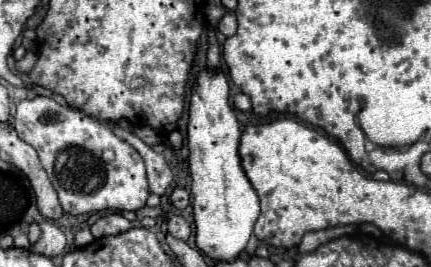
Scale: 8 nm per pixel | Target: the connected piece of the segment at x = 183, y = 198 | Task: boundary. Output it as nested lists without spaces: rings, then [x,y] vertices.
[[[176,186],[176,188],[172,190],[172,194],[170,194],[170,200],[172,200],[172,204],[174,204],[178,210],[182,210],[182,208],[188,206],[188,202],[190,202],[190,194],[188,194],[188,190]]]

